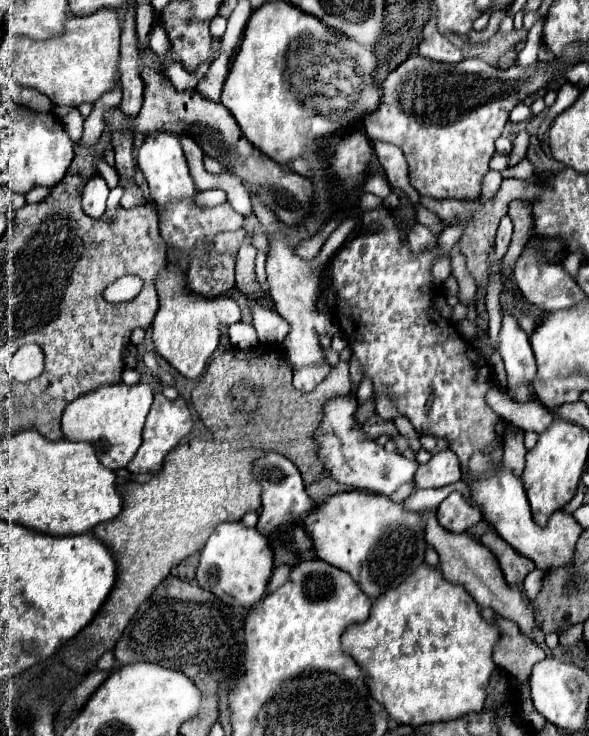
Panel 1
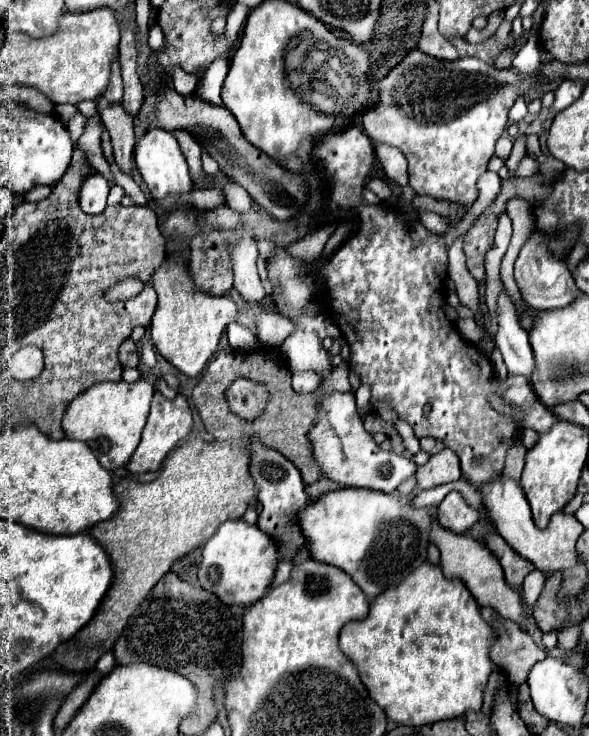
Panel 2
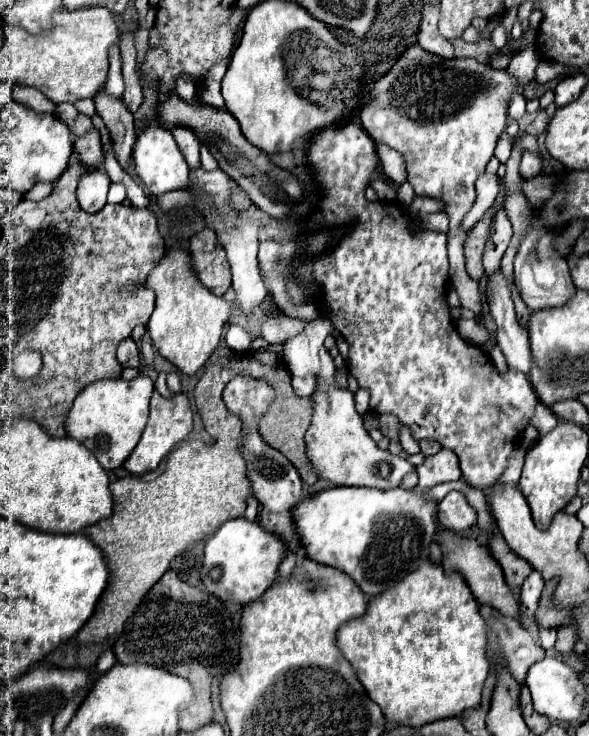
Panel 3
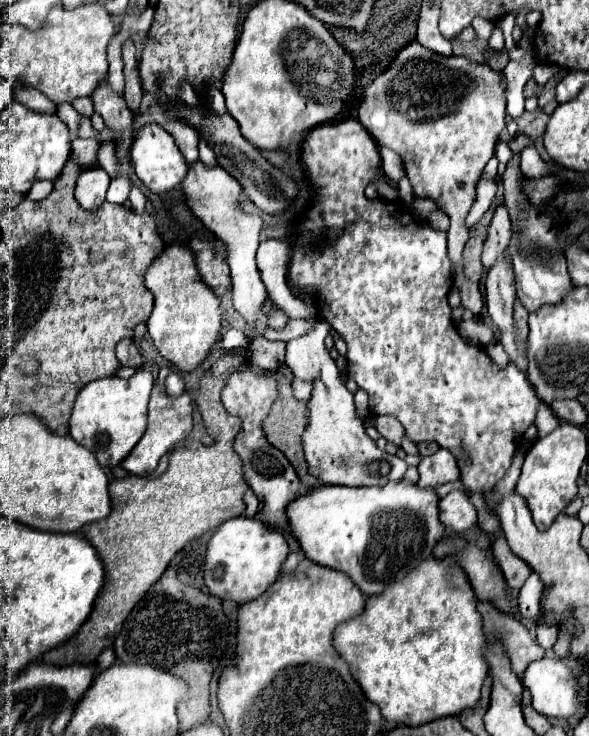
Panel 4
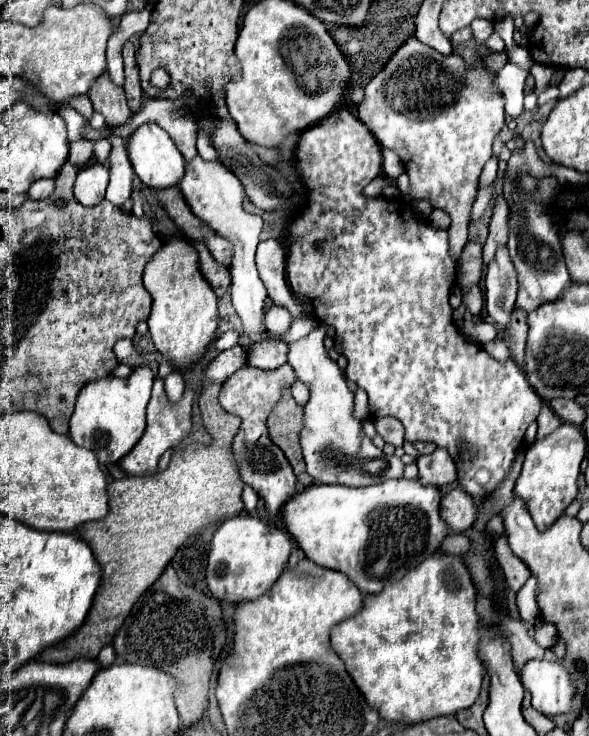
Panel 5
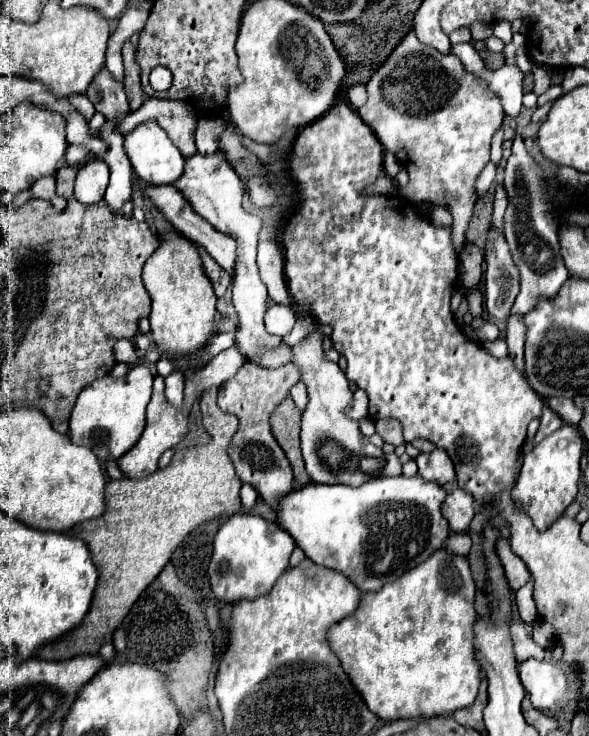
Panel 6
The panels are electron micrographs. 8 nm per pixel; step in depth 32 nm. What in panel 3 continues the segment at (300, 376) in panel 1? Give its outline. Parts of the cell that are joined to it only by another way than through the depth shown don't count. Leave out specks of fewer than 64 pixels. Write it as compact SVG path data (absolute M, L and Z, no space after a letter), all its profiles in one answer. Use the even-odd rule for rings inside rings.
M294 376L294 378L292 378L292 388L294 388L294 392L300 394L300 396L310 396L310 394L316 390L316 382L318 382L316 376L304 376L304 378Z

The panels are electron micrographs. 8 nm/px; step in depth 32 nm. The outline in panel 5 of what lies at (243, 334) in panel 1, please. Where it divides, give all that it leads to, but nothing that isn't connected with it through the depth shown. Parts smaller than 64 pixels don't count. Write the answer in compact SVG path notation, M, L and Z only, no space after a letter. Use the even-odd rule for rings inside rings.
M228 330L220 338L216 338L216 344L214 344L214 348L218 352L228 350L228 348L234 348L234 346L240 346L240 332L238 330Z

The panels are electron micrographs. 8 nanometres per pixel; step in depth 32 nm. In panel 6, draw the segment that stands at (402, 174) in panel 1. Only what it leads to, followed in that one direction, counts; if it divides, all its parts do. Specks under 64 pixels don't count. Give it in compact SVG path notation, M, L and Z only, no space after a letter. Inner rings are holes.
M384 152L384 170L386 170L386 174L390 176L390 178L396 178L396 174L400 172L400 168L402 168L402 164L400 164L400 160L396 158L396 154L392 154L392 152Z

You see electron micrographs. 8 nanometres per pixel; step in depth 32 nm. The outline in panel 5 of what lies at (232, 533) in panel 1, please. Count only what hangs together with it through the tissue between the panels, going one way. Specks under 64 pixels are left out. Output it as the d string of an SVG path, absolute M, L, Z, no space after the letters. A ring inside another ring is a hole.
M238 514L234 518L224 520L210 542L206 584L212 596L216 596L218 600L230 600L236 604L256 600L284 572L288 556L290 536L284 534L284 530L276 528L276 524L266 524L256 516Z

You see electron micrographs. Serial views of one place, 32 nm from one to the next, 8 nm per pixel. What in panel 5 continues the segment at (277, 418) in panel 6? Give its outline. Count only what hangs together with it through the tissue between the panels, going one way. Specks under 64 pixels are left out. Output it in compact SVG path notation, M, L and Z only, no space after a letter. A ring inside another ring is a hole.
M284 388L282 398L272 408L266 420L266 426L268 426L270 440L276 442L276 446L290 460L300 488L304 490L312 486L314 478L306 472L306 464L304 464L302 448L300 448L300 432L304 426L304 406L296 404L296 400L290 394L290 388Z

